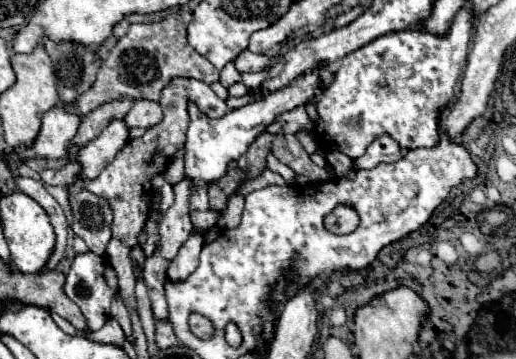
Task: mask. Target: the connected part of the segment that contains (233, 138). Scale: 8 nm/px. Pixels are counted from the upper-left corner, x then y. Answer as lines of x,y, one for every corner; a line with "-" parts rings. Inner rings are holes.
319,67
309,75
299,77
293,85
285,87
283,91
271,93
263,101
245,105
241,109
233,109
221,119
207,117
205,113
201,113
201,109
197,107
195,101
187,101
187,111
189,111
189,117
191,117
191,123
189,123
189,131
187,131
187,143
185,143
185,147
187,147
185,173
193,181
195,179
201,179
201,181
207,181
207,183
217,181
225,173
227,163
237,159
241,153
245,153
247,145
259,133
263,133
269,123
273,123
283,111
295,109
297,105
307,105
309,103
307,97
317,97
319,93
323,93
323,89
331,83
331,79
333,79
333,73
327,67

